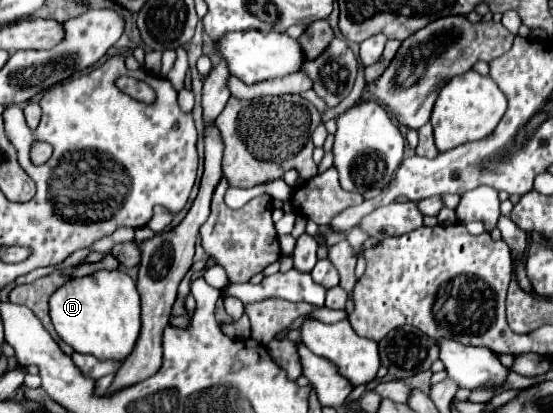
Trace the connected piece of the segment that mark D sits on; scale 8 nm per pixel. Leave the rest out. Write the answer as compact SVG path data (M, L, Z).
M100 269L86 277L76 277L58 287L50 297L50 319L54 323L56 333L74 349L80 353L92 353L98 359L126 359L136 343L138 331L140 331L140 297L136 291L136 283L130 275L126 275L122 269Z

